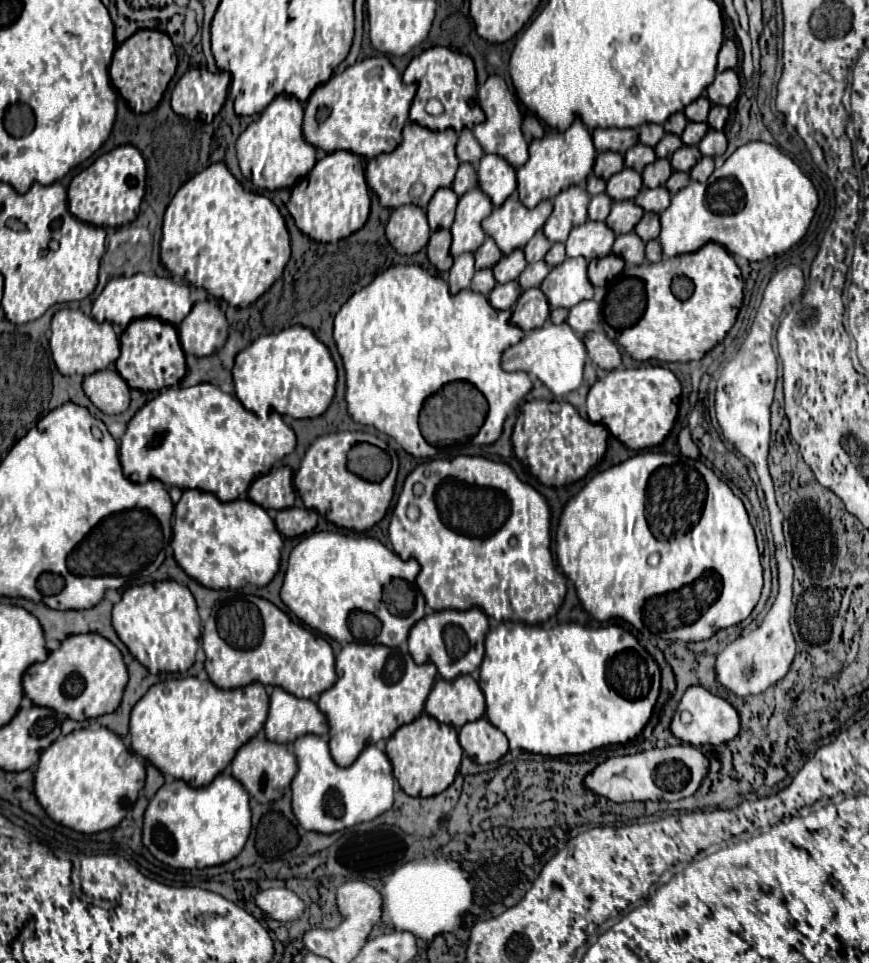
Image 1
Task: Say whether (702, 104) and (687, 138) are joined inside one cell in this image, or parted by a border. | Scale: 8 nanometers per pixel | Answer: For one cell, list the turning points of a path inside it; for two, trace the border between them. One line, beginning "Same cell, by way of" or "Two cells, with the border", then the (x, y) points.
Two cells, with the border (689, 121), (697, 123), (707, 122)

